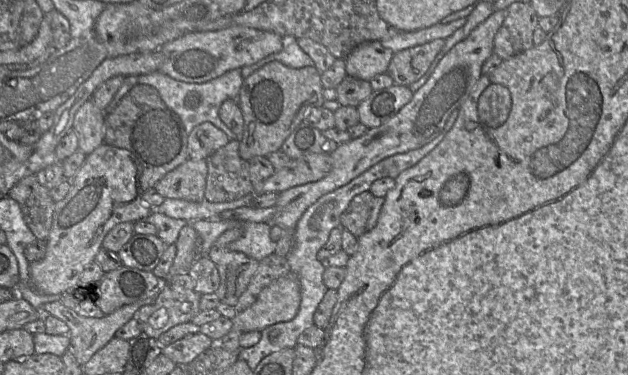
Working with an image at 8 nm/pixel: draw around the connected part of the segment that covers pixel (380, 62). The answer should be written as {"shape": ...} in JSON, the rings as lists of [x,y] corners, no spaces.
{"shape":[[[379,41],[364,42],[345,58],[347,75],[370,81],[376,75],[386,73],[393,54]]]}

